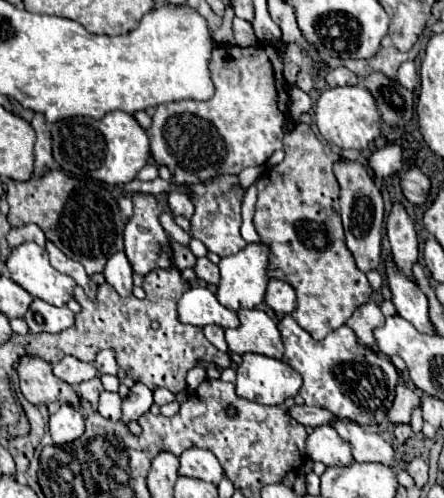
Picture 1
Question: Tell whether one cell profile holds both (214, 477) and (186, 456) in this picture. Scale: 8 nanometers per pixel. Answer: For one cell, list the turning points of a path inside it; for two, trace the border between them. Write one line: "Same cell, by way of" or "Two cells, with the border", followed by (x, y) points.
Same cell, by way of (203, 458)

